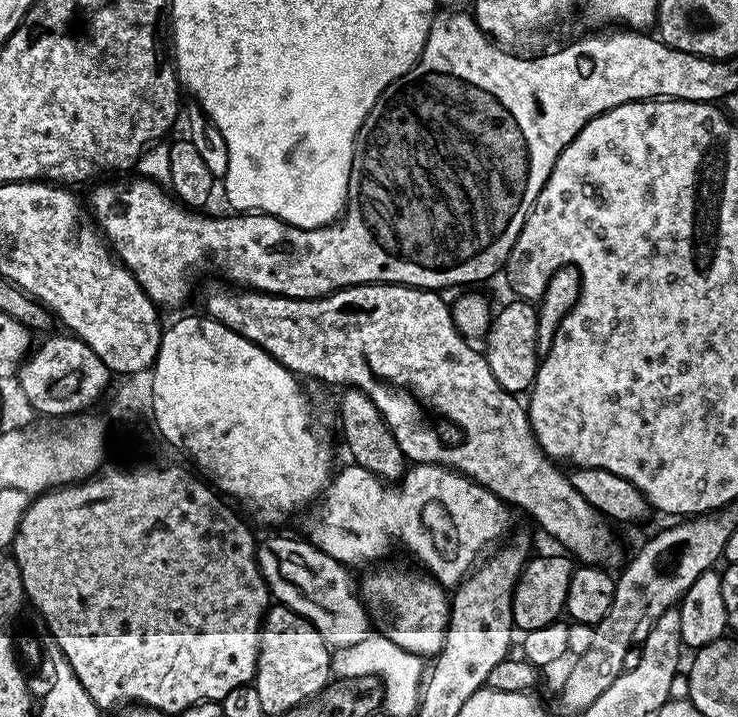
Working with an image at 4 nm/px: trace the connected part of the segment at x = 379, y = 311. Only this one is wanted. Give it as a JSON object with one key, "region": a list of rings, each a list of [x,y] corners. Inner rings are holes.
{"region":[[[227,283],[212,284],[208,288],[208,297],[204,300],[203,311],[207,313],[211,319],[218,321],[222,326],[226,326],[230,330],[234,330],[234,334],[242,334],[242,338],[246,338],[250,342],[257,344],[262,350],[266,350],[266,354],[273,356],[283,368],[288,368],[297,377],[305,378],[309,376],[312,380],[325,380],[328,384],[342,384],[341,386],[351,386],[359,388],[367,394],[374,402],[374,406],[381,412],[382,418],[386,422],[386,426],[393,432],[394,438],[397,440],[398,446],[401,448],[402,454],[408,462],[412,464],[441,464],[443,468],[452,468],[456,472],[461,472],[463,476],[469,480],[478,482],[486,490],[490,490],[505,504],[513,509],[521,508],[528,516],[536,519],[536,524],[548,536],[553,536],[558,543],[561,544],[565,553],[571,554],[577,561],[583,562],[588,566],[608,566],[608,563],[616,556],[616,540],[612,537],[609,521],[600,513],[594,510],[594,506],[590,506],[590,502],[586,502],[586,498],[582,498],[582,494],[578,494],[578,490],[574,490],[571,479],[567,475],[564,476],[559,472],[557,465],[550,459],[547,454],[540,449],[540,444],[536,440],[534,430],[528,421],[528,409],[523,403],[520,404],[513,393],[508,392],[502,386],[498,386],[498,378],[494,378],[494,373],[490,370],[490,366],[486,362],[483,351],[471,348],[469,341],[464,338],[457,339],[456,352],[460,357],[453,366],[444,356],[432,356],[432,336],[444,340],[447,336],[455,337],[457,335],[456,326],[452,323],[452,310],[449,301],[445,300],[439,291],[429,290],[427,288],[411,288],[405,284],[359,284],[353,288],[343,288],[332,293],[331,296],[319,296],[316,300],[299,300],[298,298],[286,298],[285,296],[275,296],[269,292],[253,292],[245,290],[239,286],[229,286]],[[452,368],[452,380],[448,377],[448,371]],[[416,375],[424,376],[425,384],[415,392],[410,385],[415,382]]]}

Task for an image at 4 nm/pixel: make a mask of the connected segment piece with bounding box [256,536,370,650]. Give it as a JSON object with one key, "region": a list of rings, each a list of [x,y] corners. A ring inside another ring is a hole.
{"region":[[[272,536],[268,541],[257,543],[256,561],[260,567],[262,578],[268,584],[271,599],[278,604],[284,604],[290,610],[306,618],[322,634],[329,649],[346,648],[362,642],[370,634],[370,617],[364,607],[363,599],[358,595],[357,585],[352,585],[348,577],[349,569],[339,564],[334,558],[326,555],[321,548],[316,548],[307,539],[295,540],[292,536]]]}

